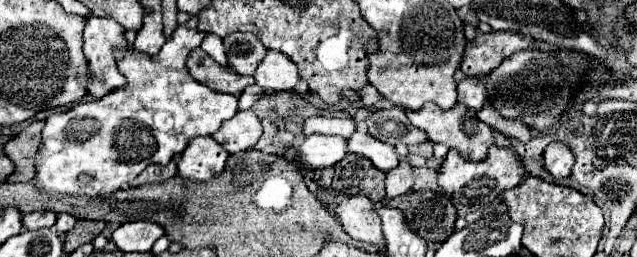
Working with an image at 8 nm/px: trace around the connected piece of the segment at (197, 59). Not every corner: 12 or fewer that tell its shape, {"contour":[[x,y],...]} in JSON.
{"contour":[[203,49],[189,55],[193,79],[239,97],[253,77],[217,65]]}

